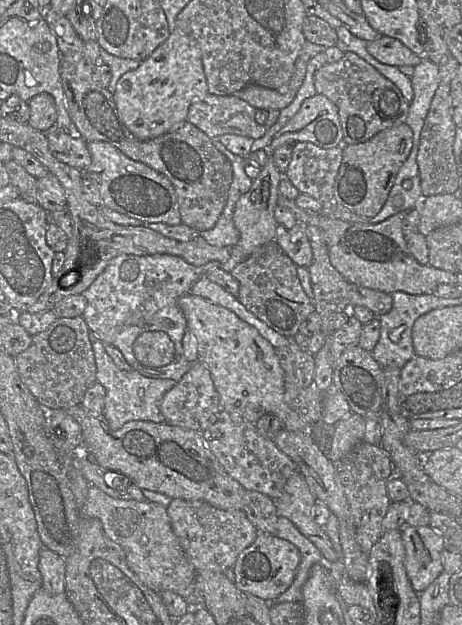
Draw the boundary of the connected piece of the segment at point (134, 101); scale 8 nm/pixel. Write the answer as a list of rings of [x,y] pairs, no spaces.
[[[177,28],[136,69],[123,74],[113,92],[123,122],[139,140],[149,140],[171,131],[187,120],[190,105],[208,94],[200,47]]]

